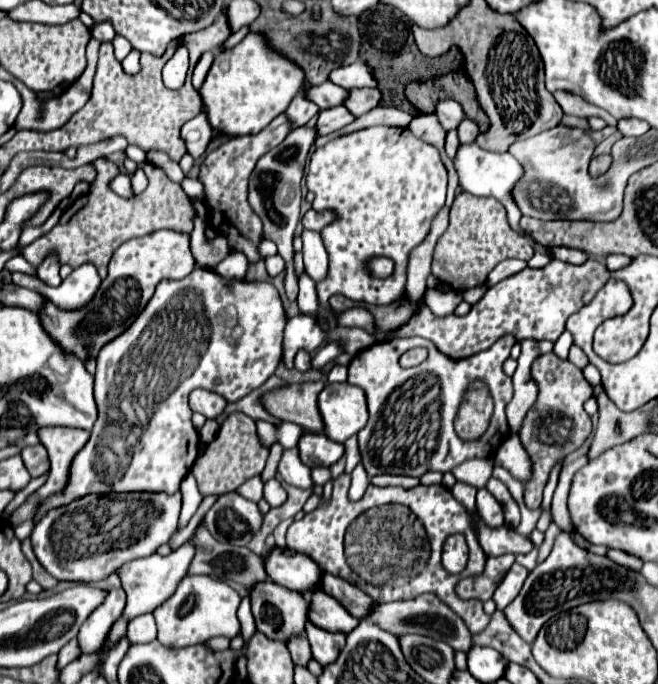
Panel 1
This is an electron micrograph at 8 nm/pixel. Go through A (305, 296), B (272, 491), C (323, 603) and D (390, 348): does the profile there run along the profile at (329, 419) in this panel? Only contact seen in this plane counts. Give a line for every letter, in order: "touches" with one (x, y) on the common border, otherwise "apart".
A: apart
B: apart
C: apart
D: touches (366, 402)

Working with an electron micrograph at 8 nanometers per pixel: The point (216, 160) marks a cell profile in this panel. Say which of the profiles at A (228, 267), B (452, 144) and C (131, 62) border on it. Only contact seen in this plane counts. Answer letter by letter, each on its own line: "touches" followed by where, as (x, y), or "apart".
A: touches (242, 253)
B: apart
C: apart

